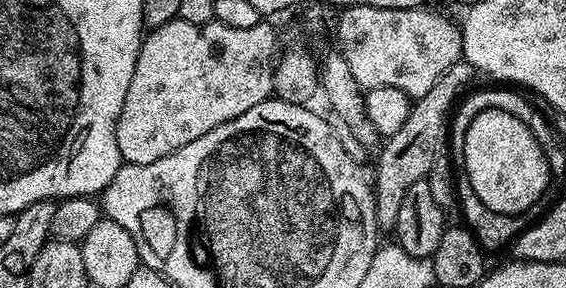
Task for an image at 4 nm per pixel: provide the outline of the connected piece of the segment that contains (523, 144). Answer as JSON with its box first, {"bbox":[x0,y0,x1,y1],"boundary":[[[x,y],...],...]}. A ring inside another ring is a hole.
{"bbox":[462,111,550,214],"boundary":[[[484,111],[466,130],[462,173],[469,177],[478,199],[494,212],[524,214],[550,190],[550,158],[542,152],[534,132],[510,112]]]}

